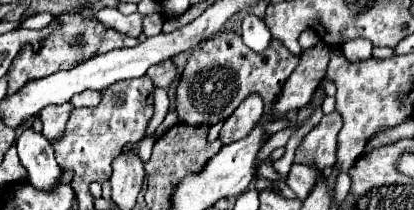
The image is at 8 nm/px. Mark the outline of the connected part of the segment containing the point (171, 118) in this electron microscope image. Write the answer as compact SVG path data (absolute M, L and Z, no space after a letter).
M170 110L165 116L163 122L156 129L155 136L154 136L155 140L160 138L162 134L167 132L172 126L176 125L177 123L178 123L178 115L176 110Z

